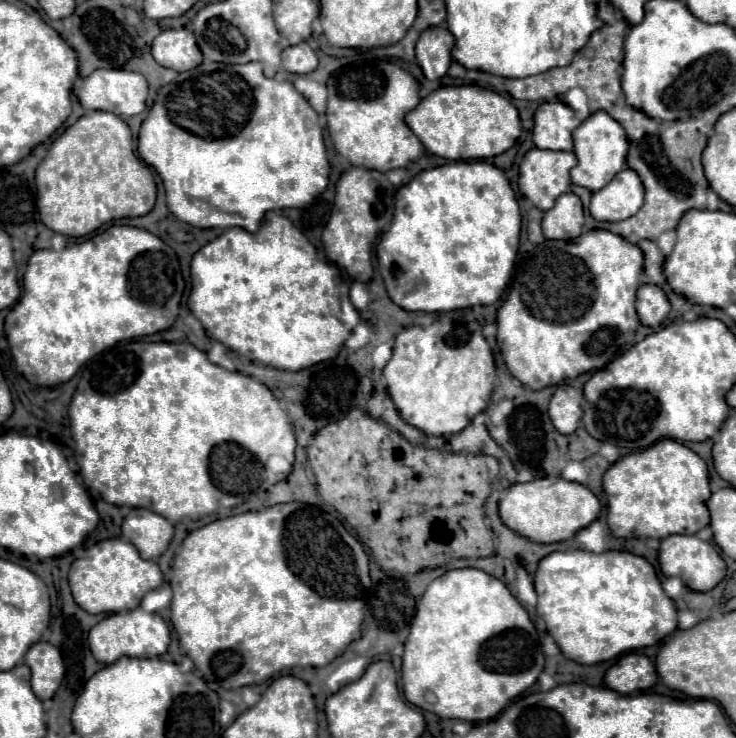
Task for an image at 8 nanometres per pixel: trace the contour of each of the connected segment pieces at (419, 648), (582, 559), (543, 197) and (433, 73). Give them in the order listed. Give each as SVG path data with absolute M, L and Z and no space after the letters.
M453 569L437 577L421 597L403 653L403 693L409 703L443 719L491 721L543 671L537 631L509 589L481 569Z
M555 551L555 553L549 553L547 557L541 559L539 567L537 567L537 573L535 573L535 591L539 595L539 605L537 605L537 615L545 621L545 627L549 631L549 635L555 639L555 643L559 645L561 653L571 659L571 661L577 661L581 665L593 665L593 663L601 663L601 661L609 661L609 659L615 659L627 651L635 651L635 649L641 649L641 647L649 647L649 645L655 645L659 643L663 637L667 637L669 633L673 633L677 629L677 609L673 605L673 601L665 595L665 591L661 589L661 583L655 575L655 569L653 565L639 557L639 555L633 555L633 553L627 553L627 551L605 551L605 553L589 553L589 551Z
M533 147L531 151L525 153L525 157L521 159L519 165L519 191L541 211L547 211L553 207L553 203L557 201L559 195L563 195L569 185L571 185L571 177L569 171L577 165L577 157L575 153L567 153L567 151L541 151L537 147Z
M429 27L421 33L417 41L417 61L427 79L439 79L447 73L451 65L451 47L455 37L449 33L447 27Z

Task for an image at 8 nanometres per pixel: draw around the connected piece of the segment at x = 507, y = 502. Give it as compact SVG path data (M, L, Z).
M541 477L529 483L515 483L499 503L501 521L521 537L535 543L557 543L571 539L579 529L593 523L599 515L599 499L581 483L561 477Z

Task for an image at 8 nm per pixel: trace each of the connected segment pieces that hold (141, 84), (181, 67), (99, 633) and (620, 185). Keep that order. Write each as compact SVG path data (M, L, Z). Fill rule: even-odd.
M95 69L89 77L81 81L81 85L75 91L79 103L85 109L101 109L111 111L119 117L131 117L145 109L147 99L147 81L141 73L125 71L125 69Z
M165 29L151 45L153 59L175 71L189 71L203 61L203 55L195 43L195 35L189 29Z
M141 607L127 611L127 613L115 613L99 621L91 631L89 631L89 647L93 657L103 663L115 663L121 657L159 657L167 651L171 633L167 623L157 615L157 613L147 613Z
M633 169L619 171L601 191L591 195L591 215L597 221L623 221L643 205L643 183Z

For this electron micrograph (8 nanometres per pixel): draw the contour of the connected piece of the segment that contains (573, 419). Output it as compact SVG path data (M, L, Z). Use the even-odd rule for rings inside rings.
M571 385L557 387L549 403L549 417L559 433L569 435L577 429L577 423L583 415L581 401L583 401L583 393L579 389L573 389Z

